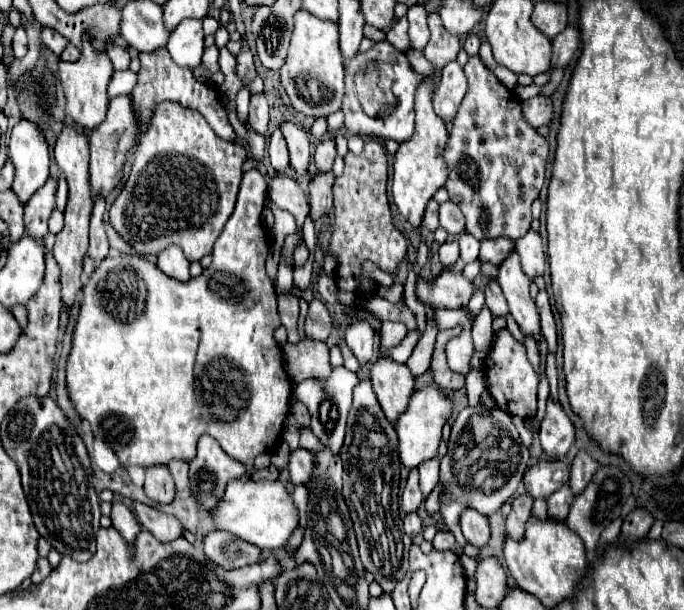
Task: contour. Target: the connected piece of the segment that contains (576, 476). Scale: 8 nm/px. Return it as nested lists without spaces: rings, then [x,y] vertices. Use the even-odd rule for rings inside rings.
[[[580,449],[572,461],[572,471],[570,471],[570,481],[568,481],[574,495],[578,495],[588,485],[596,469],[598,469],[598,461],[592,459],[586,449]]]

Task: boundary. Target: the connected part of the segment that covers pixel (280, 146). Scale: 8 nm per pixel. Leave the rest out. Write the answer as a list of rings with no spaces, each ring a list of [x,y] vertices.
[[[276,129],[270,137],[268,157],[270,157],[270,165],[276,169],[276,173],[284,173],[284,169],[288,167],[288,149],[286,149],[286,141],[284,141],[280,129]]]

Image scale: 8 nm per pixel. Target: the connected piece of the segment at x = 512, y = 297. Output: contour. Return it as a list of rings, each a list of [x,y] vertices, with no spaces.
[[[512,251],[500,265],[498,265],[498,283],[504,291],[504,297],[508,301],[510,313],[514,315],[516,323],[526,335],[534,335],[536,341],[540,337],[540,319],[534,301],[530,299],[528,287],[530,279],[520,267],[518,253]]]

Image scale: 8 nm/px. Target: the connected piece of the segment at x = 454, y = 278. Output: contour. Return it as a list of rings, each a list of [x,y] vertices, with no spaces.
[[[442,271],[434,281],[418,277],[416,281],[416,297],[418,301],[432,309],[458,309],[466,307],[472,297],[474,285],[462,277],[458,271]]]

